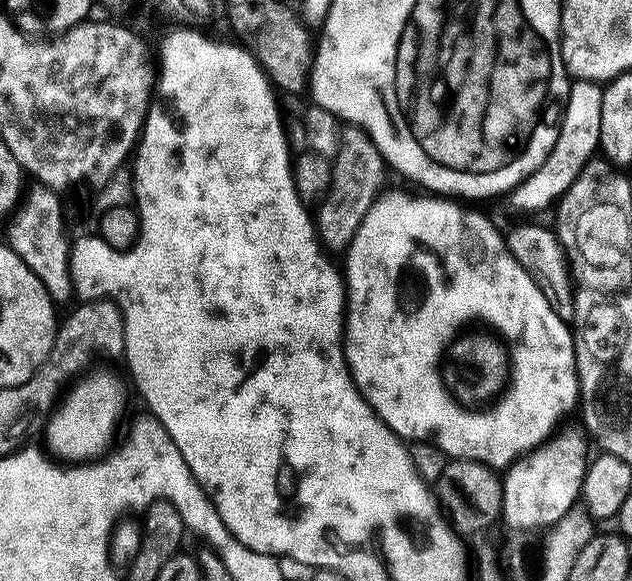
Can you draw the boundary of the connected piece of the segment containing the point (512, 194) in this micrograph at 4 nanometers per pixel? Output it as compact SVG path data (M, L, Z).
M574 81L565 99L565 108L561 111L561 125L557 127L557 142L551 148L547 160L535 168L514 190L509 191L507 201L513 210L521 214L537 214L554 205L565 195L567 188L577 179L581 169L590 158L598 153L599 115L603 108L602 87L595 82Z

